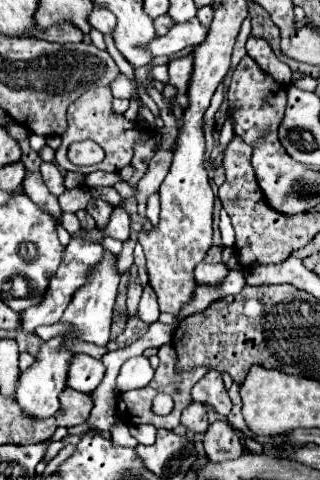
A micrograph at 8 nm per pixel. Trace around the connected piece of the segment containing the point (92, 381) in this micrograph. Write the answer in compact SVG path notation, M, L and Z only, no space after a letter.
M74 354L68 366L66 384L78 392L92 392L104 378L104 366L100 360L88 354Z

